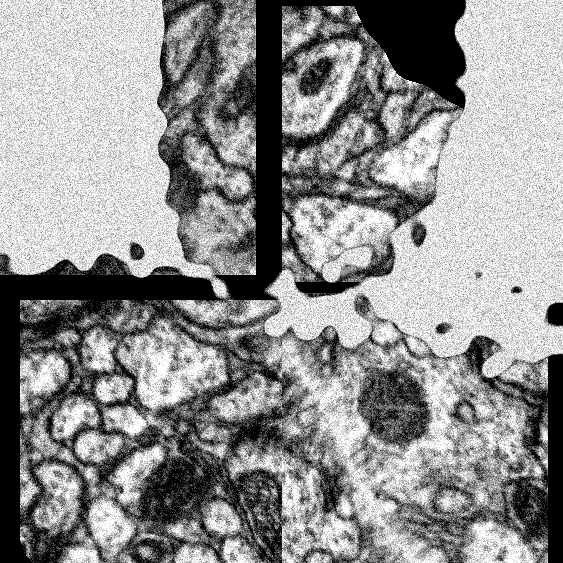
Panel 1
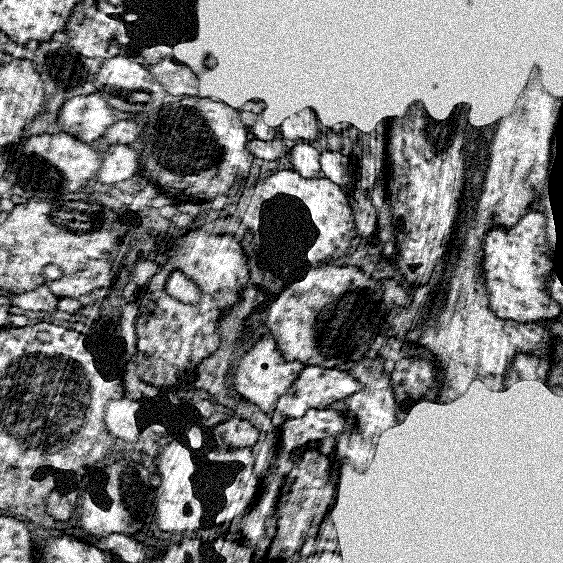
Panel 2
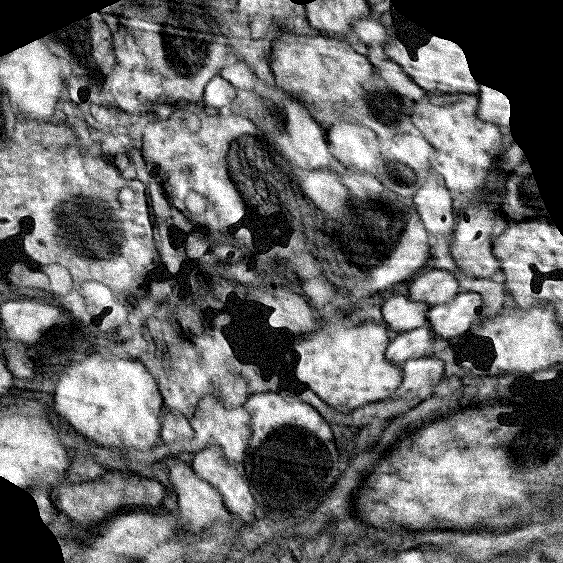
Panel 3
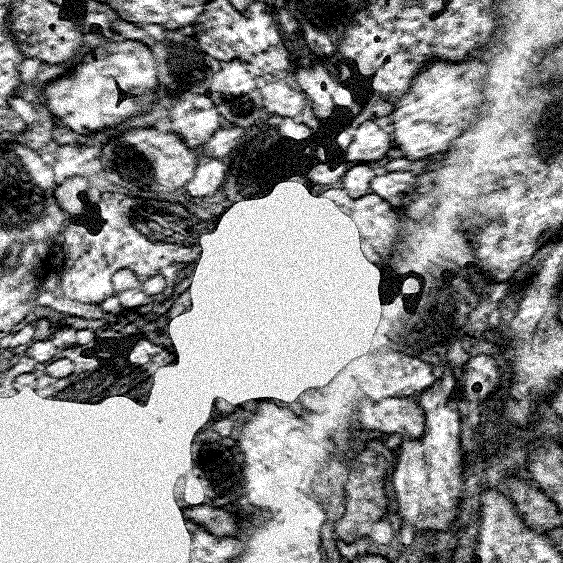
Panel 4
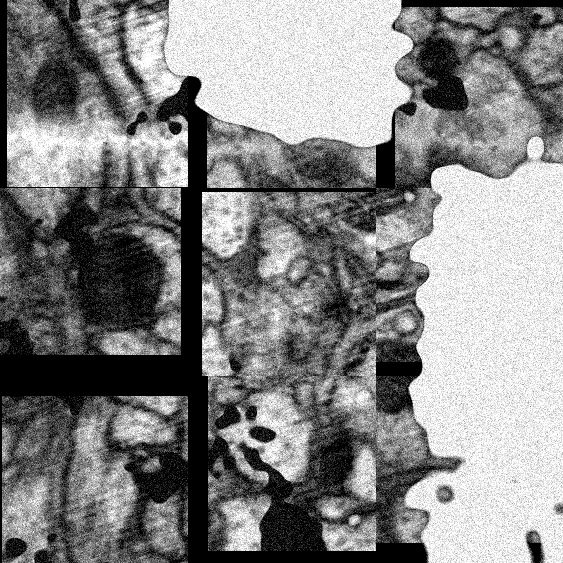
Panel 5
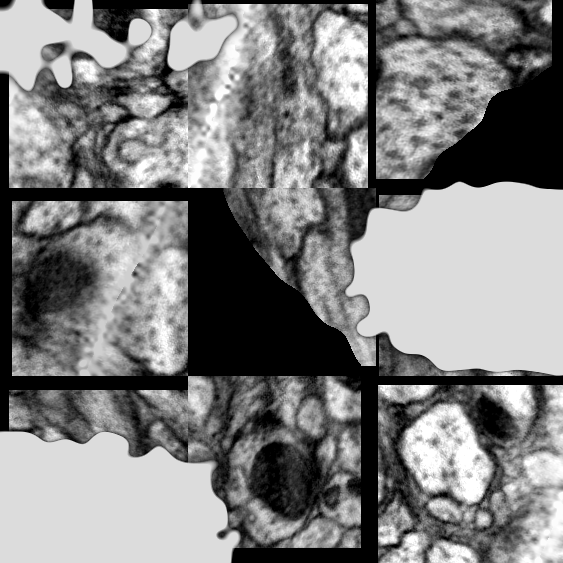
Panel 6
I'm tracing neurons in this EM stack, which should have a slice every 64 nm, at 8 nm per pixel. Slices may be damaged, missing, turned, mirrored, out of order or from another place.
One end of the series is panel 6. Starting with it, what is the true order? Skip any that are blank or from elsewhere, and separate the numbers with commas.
6, 2, 4, 5, 3, 1

